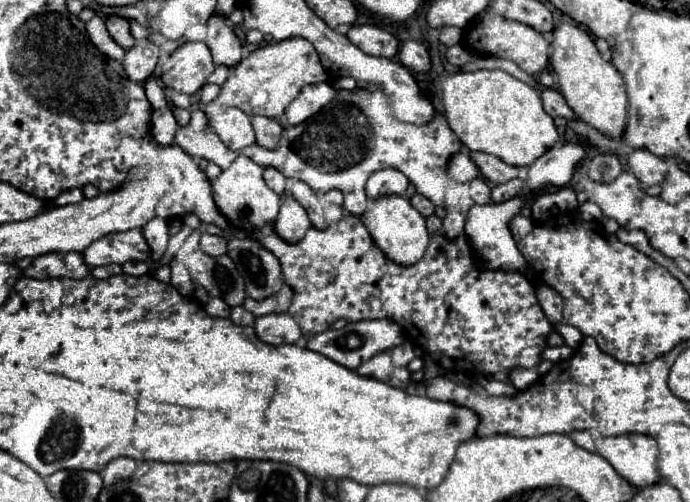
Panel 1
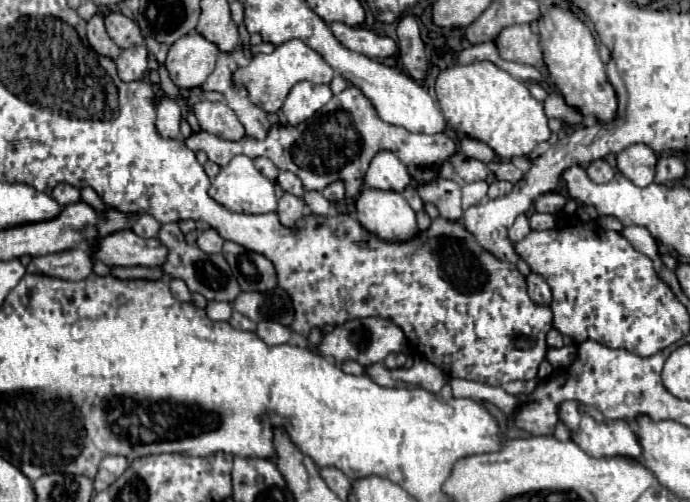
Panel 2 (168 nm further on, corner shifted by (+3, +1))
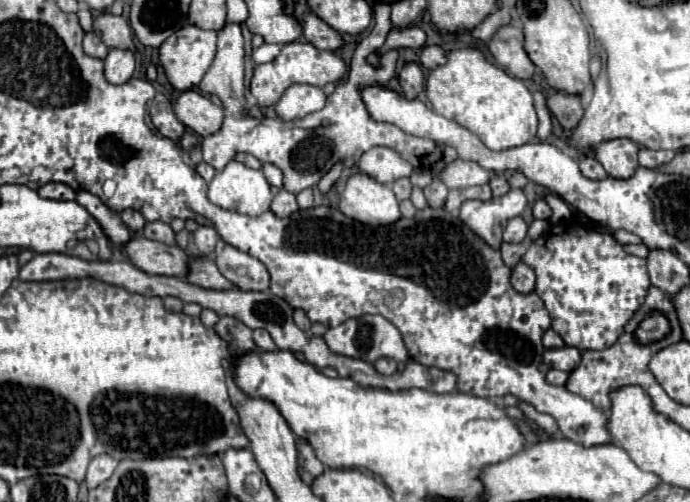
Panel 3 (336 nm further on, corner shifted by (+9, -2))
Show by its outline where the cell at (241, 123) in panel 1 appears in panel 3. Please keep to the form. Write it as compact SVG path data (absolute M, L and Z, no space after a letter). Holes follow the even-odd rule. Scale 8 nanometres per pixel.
M193 89L183 91L175 99L173 111L183 125L187 125L191 131L195 131L201 137L217 133L221 129L221 123L225 117L221 107L217 107L215 103L211 103L209 97L201 95L199 91L193 91Z

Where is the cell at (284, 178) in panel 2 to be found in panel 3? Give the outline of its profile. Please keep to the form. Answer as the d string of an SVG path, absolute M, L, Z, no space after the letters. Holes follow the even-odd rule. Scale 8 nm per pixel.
M265 163L261 169L263 169L263 175L267 177L267 181L269 181L273 187L277 187L277 189L283 187L283 173L281 173L275 165Z

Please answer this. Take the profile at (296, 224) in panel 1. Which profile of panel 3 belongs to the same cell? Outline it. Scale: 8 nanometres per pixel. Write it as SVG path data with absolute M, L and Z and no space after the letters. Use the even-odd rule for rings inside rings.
M279 189L275 193L275 199L271 203L271 211L277 215L277 217L289 217L291 213L295 213L299 209L297 205L297 199L295 199L295 193L289 193L285 189Z

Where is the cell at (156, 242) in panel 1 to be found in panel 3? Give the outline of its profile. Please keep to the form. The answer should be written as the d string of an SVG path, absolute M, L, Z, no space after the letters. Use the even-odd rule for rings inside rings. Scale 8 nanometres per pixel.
M125 209L125 211L121 213L121 219L123 219L123 223L125 223L131 231L135 231L135 233L141 233L141 227L145 227L143 215L141 215L139 211L135 211L135 209Z

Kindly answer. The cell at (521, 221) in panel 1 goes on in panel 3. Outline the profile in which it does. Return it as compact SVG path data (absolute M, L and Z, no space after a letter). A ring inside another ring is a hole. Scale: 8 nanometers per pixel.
M513 217L505 231L503 231L503 241L509 241L509 243L521 243L527 235L527 223L521 219L521 217Z

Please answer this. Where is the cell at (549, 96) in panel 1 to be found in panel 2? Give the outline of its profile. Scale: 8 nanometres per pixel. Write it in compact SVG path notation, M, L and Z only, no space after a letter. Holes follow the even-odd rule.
M553 92L553 94L549 94L549 96L545 98L545 114L547 114L549 118L559 118L559 120L563 120L563 122L569 124L569 126L577 126L577 124L581 124L581 120L583 120L583 116L579 116L577 110L573 110L571 106L565 104L565 100L563 100L563 96L561 96L559 92Z

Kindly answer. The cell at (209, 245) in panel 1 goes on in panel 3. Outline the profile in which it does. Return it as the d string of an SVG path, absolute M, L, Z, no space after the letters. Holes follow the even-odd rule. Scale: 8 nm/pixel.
M199 225L199 229L193 231L193 243L199 249L199 253L205 257L213 257L213 247L215 247L217 239L219 239L219 235L213 227Z

